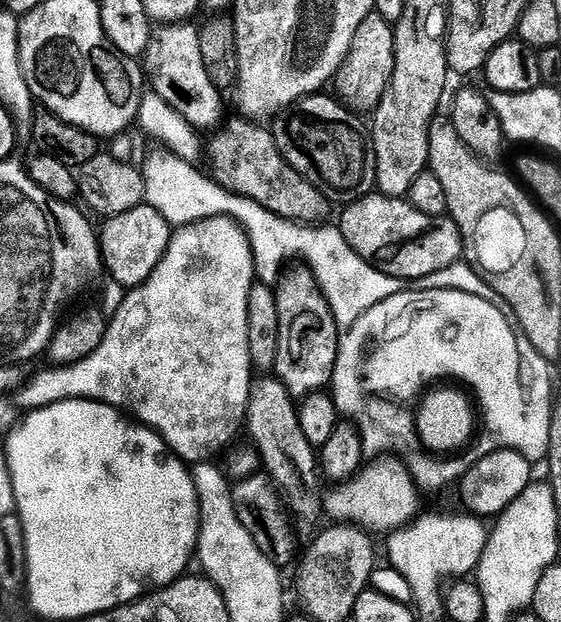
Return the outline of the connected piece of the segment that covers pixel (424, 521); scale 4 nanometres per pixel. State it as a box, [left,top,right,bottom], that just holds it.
[388,513,488,578]

